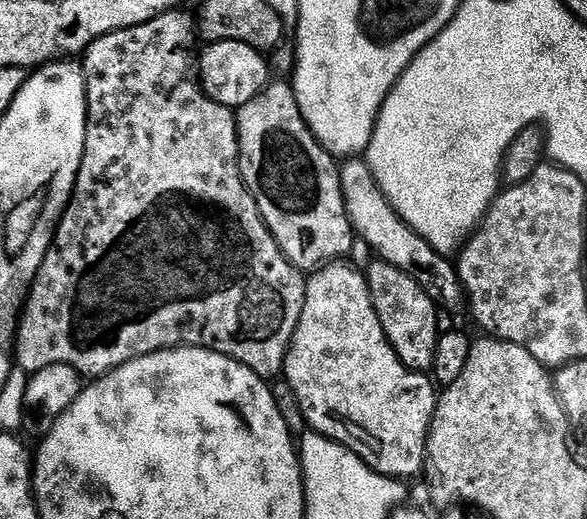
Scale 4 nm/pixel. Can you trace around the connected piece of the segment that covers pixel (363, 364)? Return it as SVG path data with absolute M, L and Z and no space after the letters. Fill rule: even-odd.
M331 262L309 275L306 305L290 339L284 380L295 391L303 418L321 436L330 432L330 424L322 424L322 420L334 420L338 408L358 412L354 416L358 424L366 424L366 416L370 420L386 416L386 424L390 424L390 420L402 420L402 412L422 412L432 422L438 396L431 377L412 372L400 362L376 318L365 275L346 263L350 262ZM406 396L414 400L410 408L402 408Z

